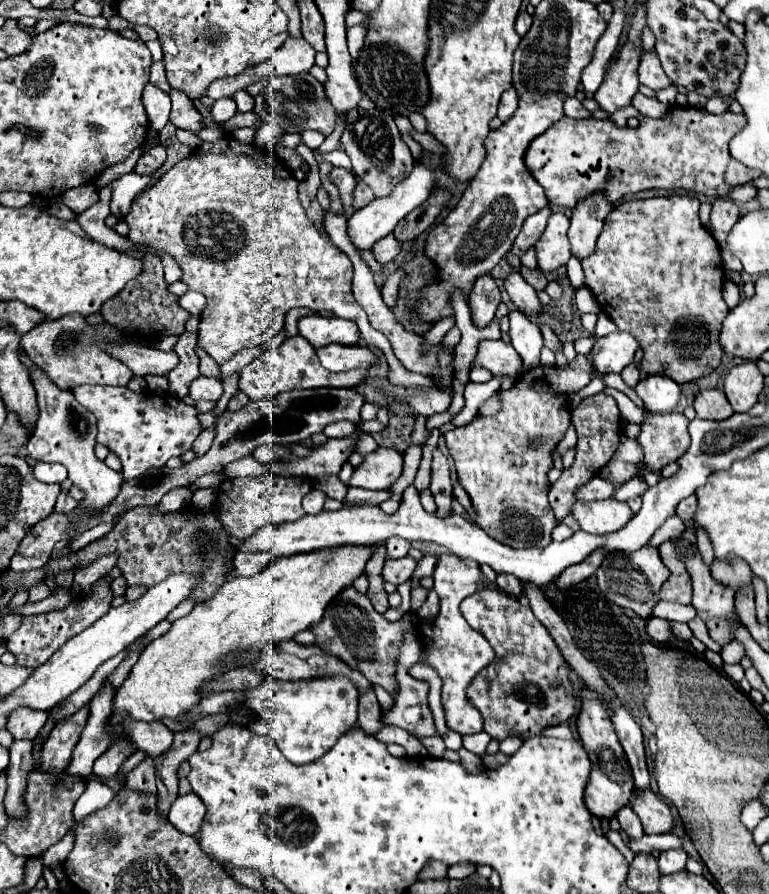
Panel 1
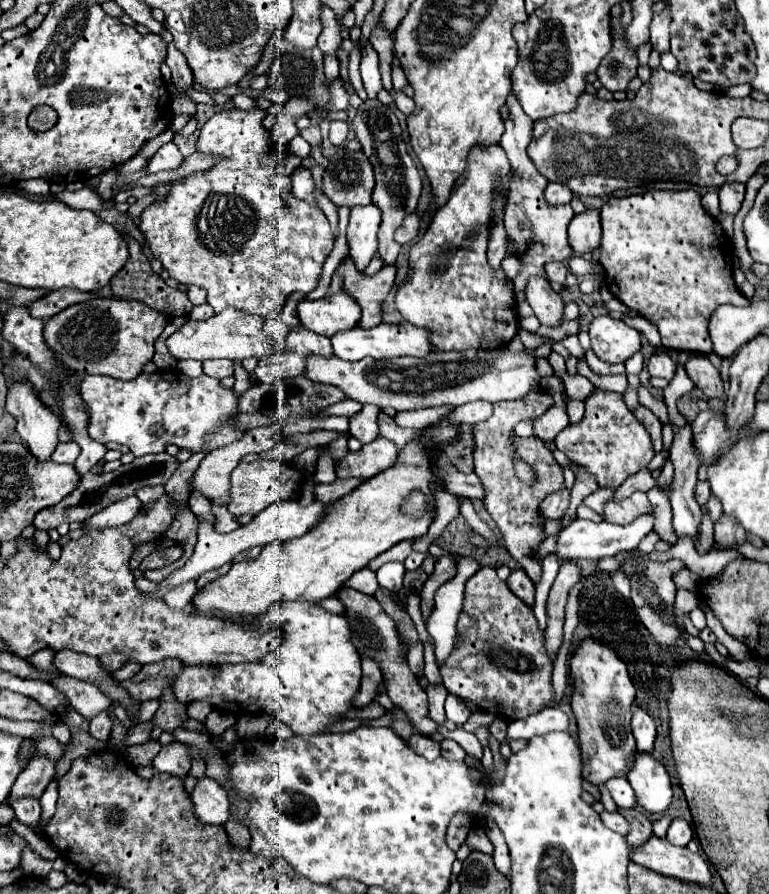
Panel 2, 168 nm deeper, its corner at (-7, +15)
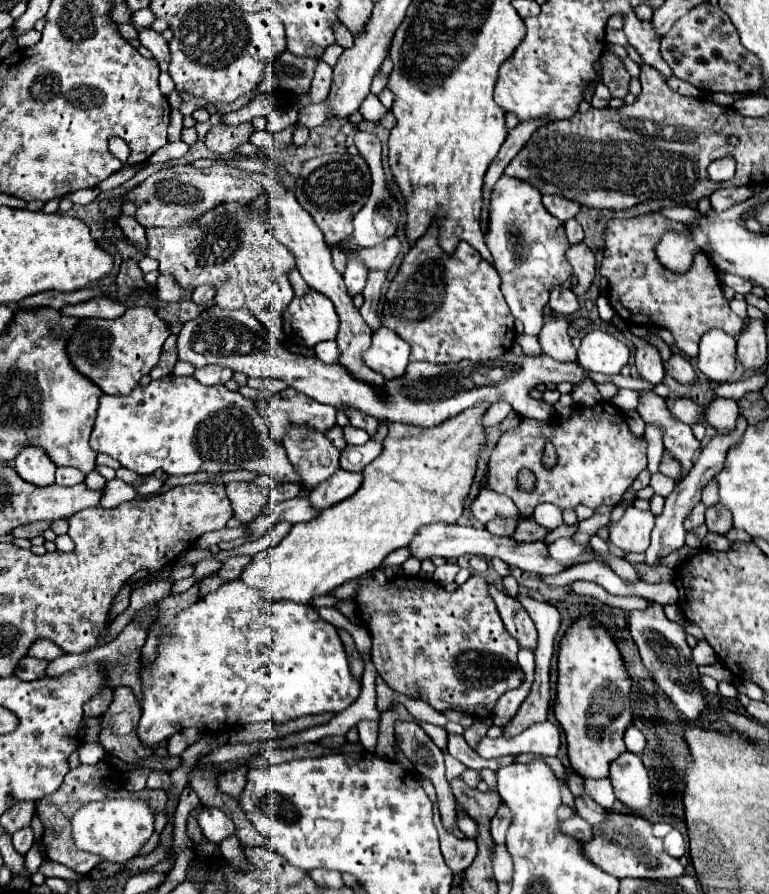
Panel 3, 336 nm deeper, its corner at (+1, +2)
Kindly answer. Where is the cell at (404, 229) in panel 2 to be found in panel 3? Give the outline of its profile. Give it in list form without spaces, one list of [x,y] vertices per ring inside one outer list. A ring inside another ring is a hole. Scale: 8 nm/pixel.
[[[393,236],[373,248],[357,246],[357,250],[359,250],[359,258],[365,262],[369,270],[389,270],[401,250],[401,240],[399,236]]]

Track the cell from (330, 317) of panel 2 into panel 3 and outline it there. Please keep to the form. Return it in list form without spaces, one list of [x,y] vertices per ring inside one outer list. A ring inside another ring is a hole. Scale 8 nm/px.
[[[311,290],[303,298],[293,298],[285,310],[283,332],[287,342],[315,348],[325,340],[335,340],[339,330],[339,318],[333,302],[317,290]]]

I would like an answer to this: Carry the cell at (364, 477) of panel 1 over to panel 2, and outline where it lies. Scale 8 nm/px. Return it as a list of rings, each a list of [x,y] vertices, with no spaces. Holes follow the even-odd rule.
[[[375,439],[357,453],[347,453],[337,463],[337,477],[357,477],[361,481],[375,477],[383,469],[389,469],[397,461],[397,447],[389,439]]]

